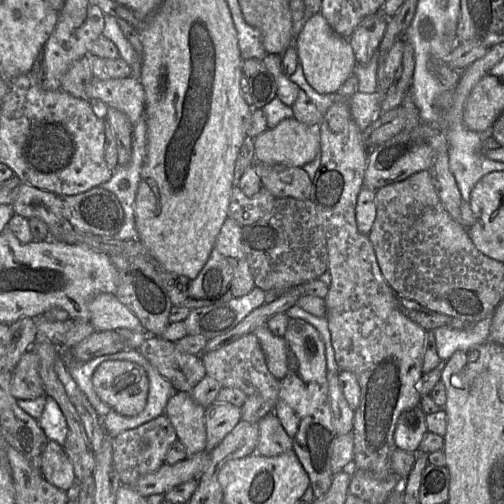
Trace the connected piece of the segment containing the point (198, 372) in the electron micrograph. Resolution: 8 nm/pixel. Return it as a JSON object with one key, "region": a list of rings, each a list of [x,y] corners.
{"region":[[[148,337],[138,351],[177,392],[191,392],[207,375],[199,355],[180,352],[174,342],[161,337]]]}

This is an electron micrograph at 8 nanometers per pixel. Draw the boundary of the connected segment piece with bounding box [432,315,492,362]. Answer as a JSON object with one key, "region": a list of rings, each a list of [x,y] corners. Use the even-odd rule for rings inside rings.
{"region":[[[492,315],[464,329],[436,328],[433,331],[441,361],[448,361],[456,351],[466,351],[489,340]]]}

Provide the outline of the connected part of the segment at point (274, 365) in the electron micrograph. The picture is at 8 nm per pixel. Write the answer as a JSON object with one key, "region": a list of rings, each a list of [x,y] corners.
{"region":[[[266,323],[254,331],[265,356],[270,373],[281,380],[288,372],[288,349],[284,337],[274,335]]]}

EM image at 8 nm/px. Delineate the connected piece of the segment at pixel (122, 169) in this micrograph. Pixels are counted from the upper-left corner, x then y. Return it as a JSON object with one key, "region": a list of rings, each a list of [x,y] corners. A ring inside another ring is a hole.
{"region":[[[146,113],[133,128],[132,156],[126,166],[117,166],[111,178],[100,188],[113,193],[121,204],[124,221],[116,237],[119,240],[139,240],[135,224],[135,201],[146,154],[147,123]]]}

